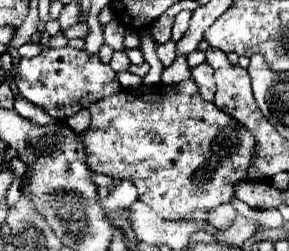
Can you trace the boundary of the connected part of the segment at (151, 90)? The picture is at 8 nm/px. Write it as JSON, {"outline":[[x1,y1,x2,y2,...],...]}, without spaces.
{"outline":[[185,80,179,84,155,84,139,86,131,90,121,90,113,98,103,98,101,102,89,106,91,124,81,134,85,146,85,156,89,168,97,174,107,174,111,178,129,180,139,190,139,200,149,204,155,214,163,220,183,220,195,210,213,210,219,204,231,202,235,184,249,180,249,166,253,164,255,138,229,114,217,110,213,102,201,98,197,84]]}

